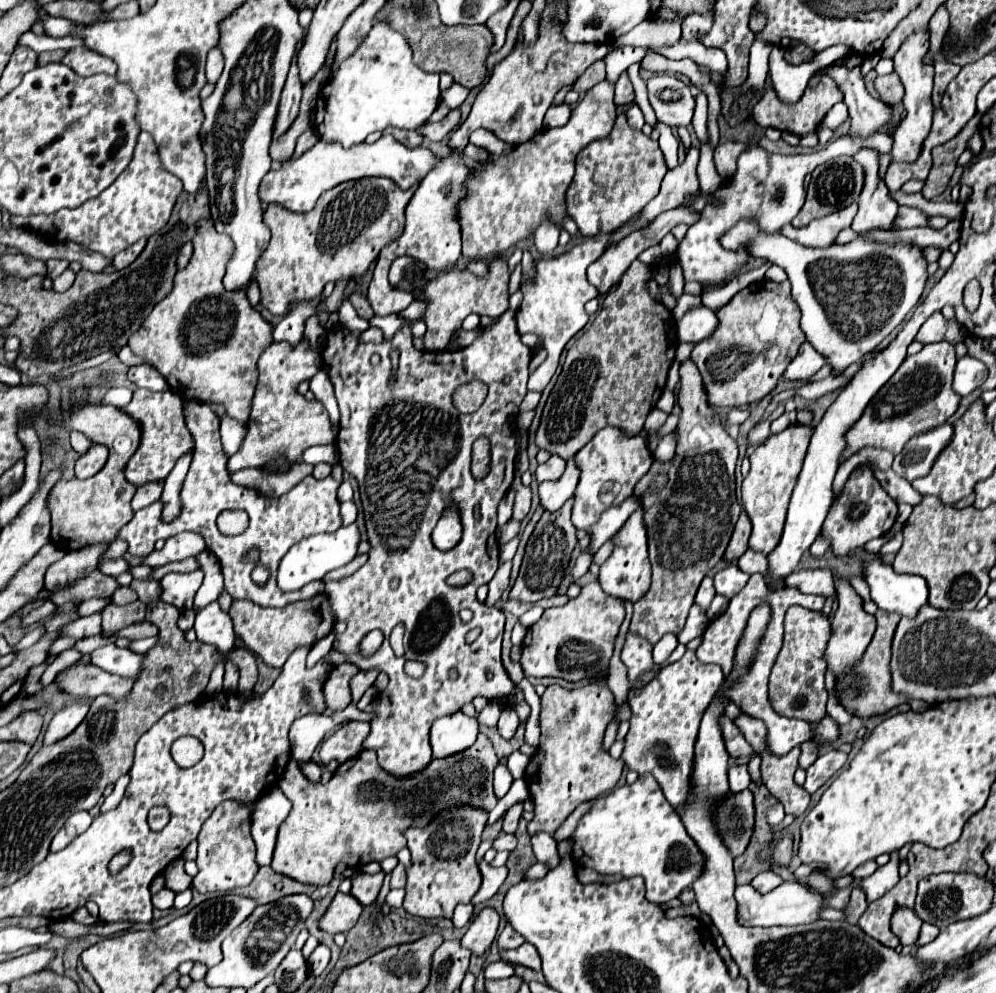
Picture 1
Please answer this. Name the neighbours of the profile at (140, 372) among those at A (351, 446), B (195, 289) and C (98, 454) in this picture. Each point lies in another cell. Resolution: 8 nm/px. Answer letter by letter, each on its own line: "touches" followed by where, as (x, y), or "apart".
A: apart
B: touches (160, 374)
C: apart

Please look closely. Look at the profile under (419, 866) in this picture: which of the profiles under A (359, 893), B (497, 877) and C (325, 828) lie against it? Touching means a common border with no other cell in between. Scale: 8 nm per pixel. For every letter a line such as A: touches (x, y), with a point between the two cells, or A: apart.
A: apart
B: touches (479, 885)
C: touches (437, 813)

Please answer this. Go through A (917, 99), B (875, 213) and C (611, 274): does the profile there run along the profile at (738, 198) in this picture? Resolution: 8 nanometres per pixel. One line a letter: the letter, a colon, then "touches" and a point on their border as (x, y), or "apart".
A: touches (892, 144)
B: touches (866, 147)
C: touches (695, 222)

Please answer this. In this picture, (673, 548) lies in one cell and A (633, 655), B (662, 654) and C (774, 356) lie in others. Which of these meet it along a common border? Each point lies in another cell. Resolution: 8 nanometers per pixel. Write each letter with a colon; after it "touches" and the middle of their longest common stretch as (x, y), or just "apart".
A: touches (641, 636)
B: touches (663, 635)
C: touches (703, 385)

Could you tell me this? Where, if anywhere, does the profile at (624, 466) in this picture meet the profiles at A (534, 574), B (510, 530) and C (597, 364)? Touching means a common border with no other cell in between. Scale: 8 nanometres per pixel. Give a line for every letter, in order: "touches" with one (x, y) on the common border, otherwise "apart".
A: touches (571, 513)
B: apart
C: touches (604, 428)

